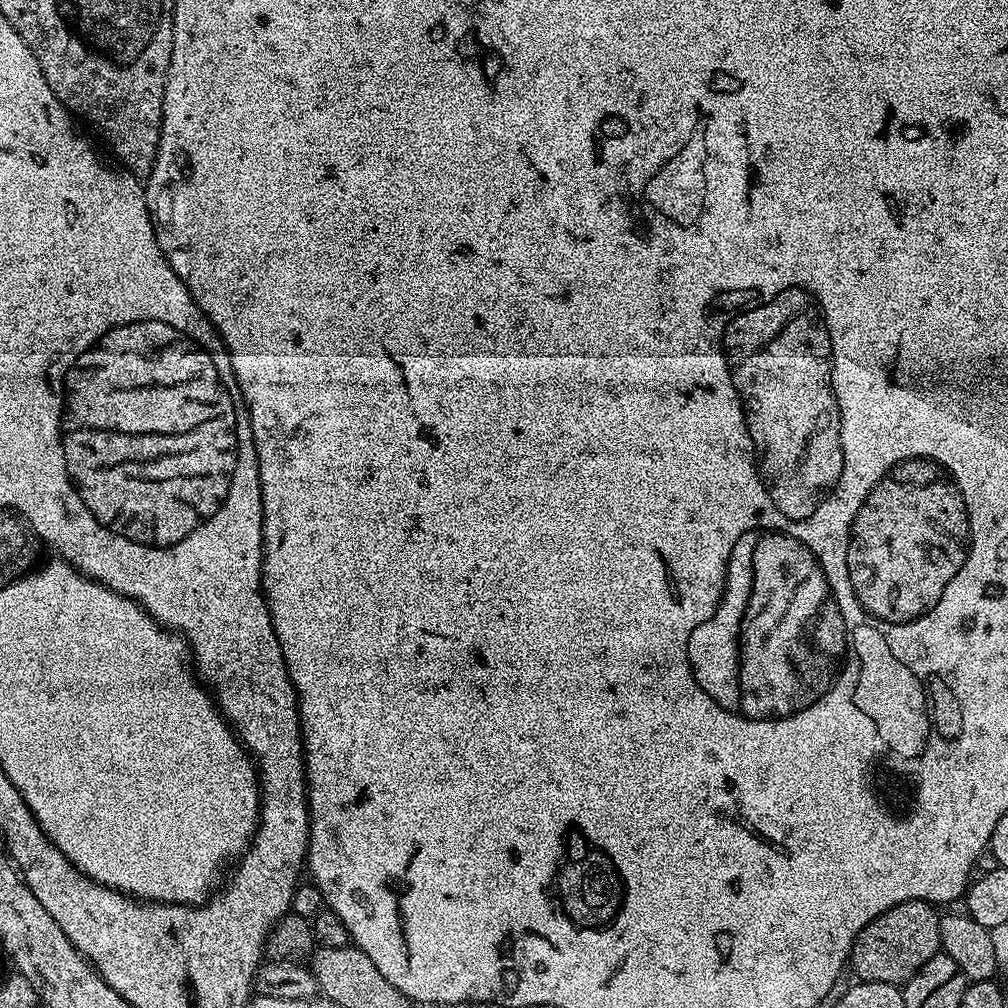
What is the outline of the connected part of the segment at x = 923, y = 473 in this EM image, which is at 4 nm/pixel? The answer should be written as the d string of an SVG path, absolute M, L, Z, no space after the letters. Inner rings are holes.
M904 464L904 468L894 468L881 478L878 486L870 490L866 503L868 508L856 520L856 540L852 540L852 580L872 580L876 576L876 584L868 584L868 608L876 608L880 616L892 616L892 620L912 616L912 612L920 612L920 608L928 608L936 600L936 592L944 588L944 580L964 560L964 536L968 536L968 528L964 528L960 496L956 496L956 488L936 468L928 468L928 464Z

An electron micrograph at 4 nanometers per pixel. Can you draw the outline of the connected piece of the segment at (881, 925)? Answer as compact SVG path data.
M924 900L902 902L890 910L886 910L874 922L870 922L858 934L852 947L850 968L856 971L855 979L863 982L886 982L903 985L930 958L941 951L940 922L941 913L933 905Z

